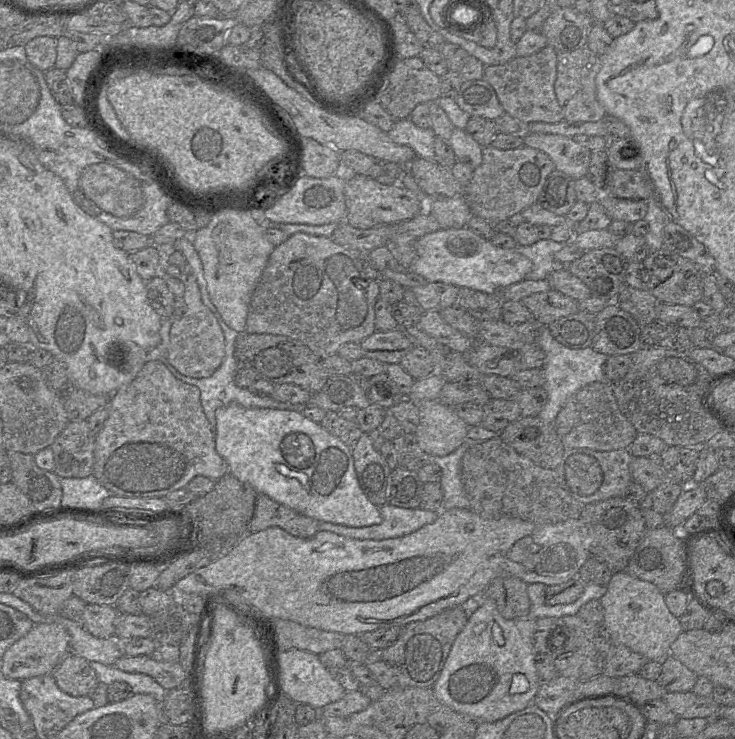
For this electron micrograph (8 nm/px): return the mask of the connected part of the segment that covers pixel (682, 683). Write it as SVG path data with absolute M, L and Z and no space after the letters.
M671 654L661 662L662 672L657 681L666 692L692 691L698 678L693 671Z

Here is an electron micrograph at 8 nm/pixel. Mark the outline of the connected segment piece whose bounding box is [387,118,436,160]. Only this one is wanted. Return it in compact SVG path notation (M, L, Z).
M410 118L395 120L387 132L396 143L410 147L416 156L427 160L435 159L434 141L436 135L431 128L421 128Z

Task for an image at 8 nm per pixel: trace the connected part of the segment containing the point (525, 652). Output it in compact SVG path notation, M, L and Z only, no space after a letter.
M481 597L481 605L473 612L463 630L457 635L438 680L432 689L436 698L476 722L495 722L533 704L542 684L536 666L534 647L535 620L505 619L498 611L493 599Z

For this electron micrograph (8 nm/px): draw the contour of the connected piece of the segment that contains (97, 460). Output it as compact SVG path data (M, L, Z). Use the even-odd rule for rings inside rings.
M148 361L136 378L110 396L108 417L95 437L93 476L113 495L163 498L184 488L196 476L217 481L229 473L228 463L217 453L214 431L204 413L200 390L184 383L161 361Z

